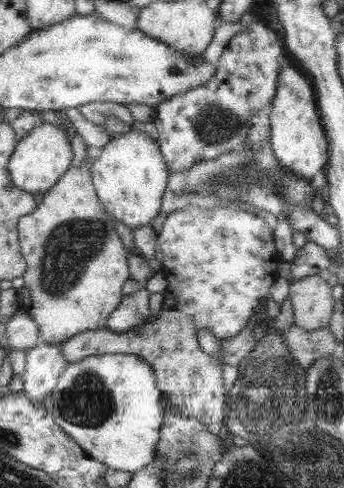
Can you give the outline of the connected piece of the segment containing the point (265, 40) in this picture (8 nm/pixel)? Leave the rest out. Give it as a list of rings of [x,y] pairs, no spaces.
[[[256,16],[244,29],[236,33],[223,49],[217,65],[217,74],[212,80],[192,91],[173,96],[172,99],[156,106],[153,117],[158,132],[158,142],[171,172],[184,172],[195,162],[212,160],[227,152],[240,149],[248,142],[253,131],[253,116],[262,110],[269,110],[278,90],[278,81],[285,65],[290,65],[285,41],[263,24]]]

